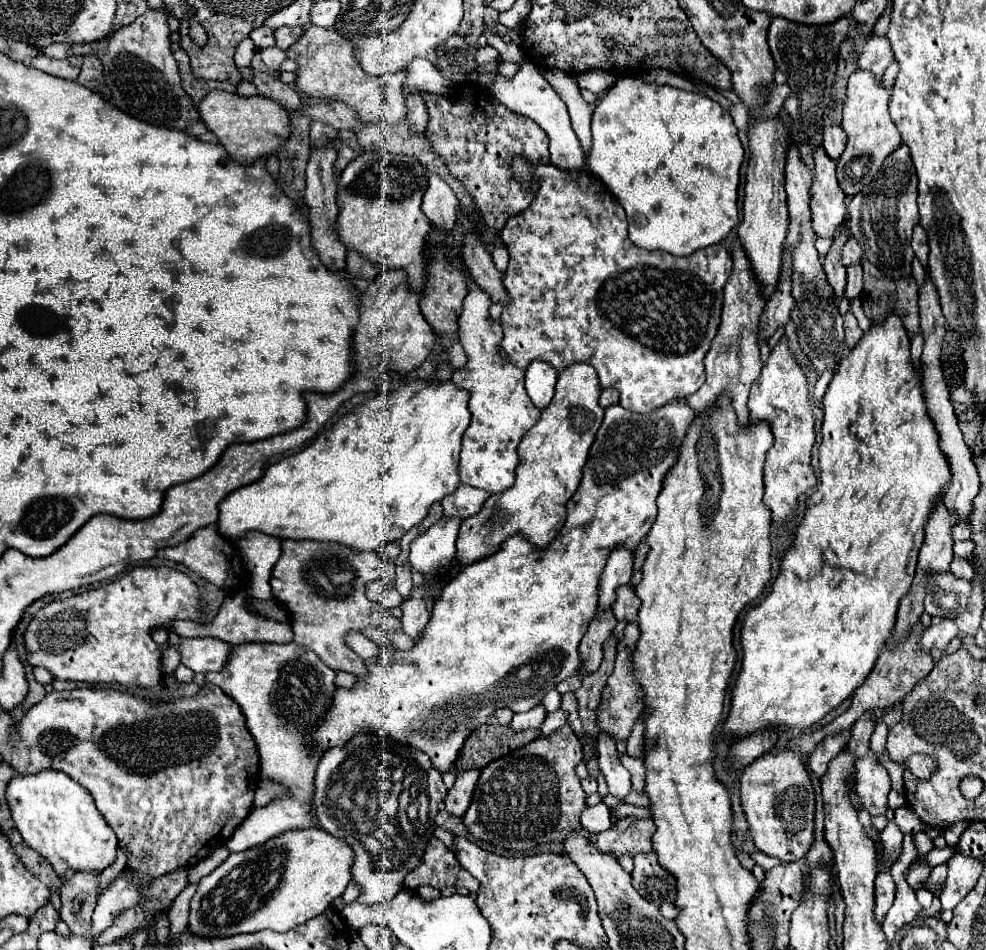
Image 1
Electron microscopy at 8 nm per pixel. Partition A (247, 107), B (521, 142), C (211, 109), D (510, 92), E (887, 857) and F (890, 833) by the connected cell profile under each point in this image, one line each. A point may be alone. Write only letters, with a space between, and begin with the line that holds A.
A C
B
D
E F

